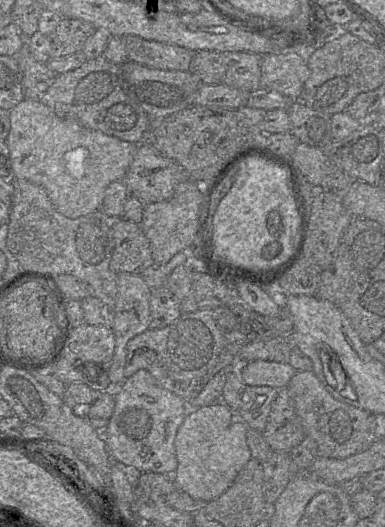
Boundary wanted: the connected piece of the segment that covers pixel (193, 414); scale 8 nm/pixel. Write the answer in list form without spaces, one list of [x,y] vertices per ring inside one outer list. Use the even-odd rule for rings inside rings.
[[[222,401],[190,408],[175,436],[177,469],[172,475],[177,489],[209,503],[220,497],[252,458],[247,444],[248,427]]]

